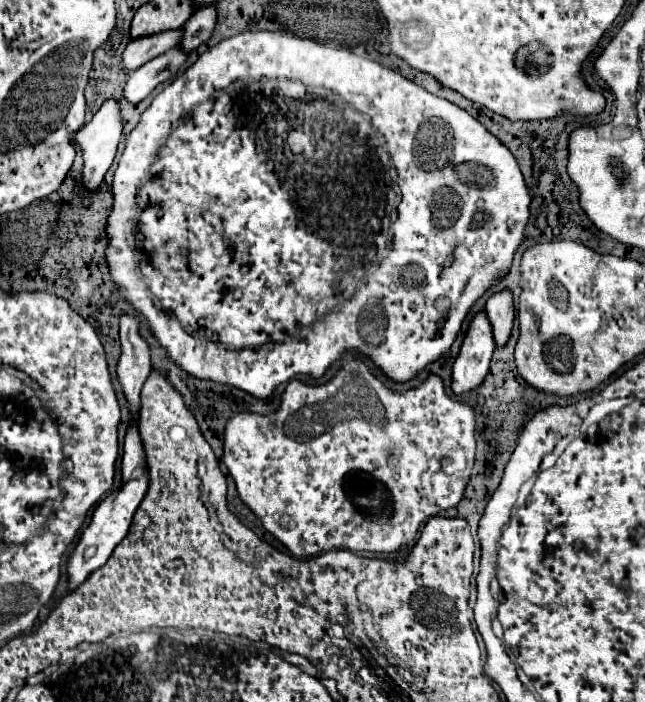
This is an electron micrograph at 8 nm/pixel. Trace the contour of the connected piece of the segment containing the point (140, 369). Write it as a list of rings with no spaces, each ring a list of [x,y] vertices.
[[[128,313],[120,315],[120,341],[122,341],[122,355],[118,361],[118,379],[124,387],[126,399],[130,401],[130,411],[138,413],[140,389],[152,369],[150,345],[142,337],[138,317]]]

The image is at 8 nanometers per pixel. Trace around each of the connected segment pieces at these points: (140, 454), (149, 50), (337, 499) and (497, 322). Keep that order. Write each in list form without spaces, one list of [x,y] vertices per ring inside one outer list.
[[[128,423],[128,431],[124,437],[124,457],[122,457],[122,487],[118,491],[114,491],[112,495],[108,495],[96,509],[92,515],[92,521],[88,525],[88,529],[82,533],[76,549],[70,555],[70,563],[68,563],[68,581],[70,581],[70,589],[76,589],[80,583],[86,581],[86,577],[102,567],[108,557],[112,555],[112,551],[118,547],[118,543],[128,535],[132,517],[140,505],[140,501],[144,499],[148,485],[150,485],[150,477],[148,477],[148,463],[146,463],[146,453],[144,453],[144,443],[140,441],[140,433],[138,433],[138,425],[130,425]]]
[[[182,27],[168,31],[168,33],[154,33],[154,37],[140,37],[136,41],[130,41],[130,45],[124,51],[124,67],[126,69],[136,69],[144,65],[146,61],[162,55],[168,51],[172,45],[178,45],[182,37]]]
[[[348,357],[342,361],[334,377],[322,385],[306,383],[302,379],[292,379],[286,391],[282,393],[280,405],[274,413],[258,415],[258,413],[242,411],[230,417],[224,429],[224,463],[236,481],[238,493],[244,493],[244,503],[252,509],[252,513],[260,521],[264,521],[264,529],[272,533],[280,543],[284,543],[284,547],[288,547],[296,557],[306,559],[306,557],[314,557],[314,555],[334,551],[334,549],[346,549],[352,553],[370,553],[370,555],[400,555],[412,549],[418,529],[426,519],[438,515],[440,511],[456,507],[460,499],[464,497],[464,489],[470,481],[470,471],[474,465],[474,449],[476,449],[474,431],[476,431],[474,409],[470,407],[470,403],[462,401],[460,397],[448,395],[444,389],[444,381],[438,375],[430,373],[418,387],[398,393],[396,389],[390,389],[386,383],[382,383],[362,359]]]
[[[502,289],[494,293],[486,301],[486,313],[488,319],[492,321],[494,329],[494,341],[496,345],[504,345],[512,333],[512,321],[514,321],[514,303],[512,303],[512,291]]]

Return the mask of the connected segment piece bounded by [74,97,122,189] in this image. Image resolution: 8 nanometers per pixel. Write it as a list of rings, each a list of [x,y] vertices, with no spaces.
[[[110,97],[104,101],[104,105],[96,111],[96,115],[92,117],[92,121],[82,127],[76,135],[74,135],[74,141],[76,145],[82,147],[84,151],[84,169],[82,169],[82,181],[84,181],[84,187],[86,189],[96,189],[106,171],[110,169],[112,161],[114,161],[114,155],[116,155],[116,147],[120,143],[120,137],[122,137],[122,113],[120,113],[120,101],[116,97]]]

